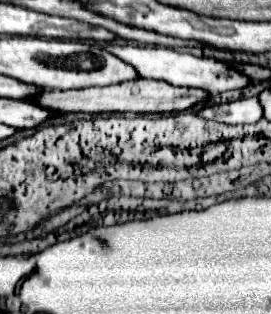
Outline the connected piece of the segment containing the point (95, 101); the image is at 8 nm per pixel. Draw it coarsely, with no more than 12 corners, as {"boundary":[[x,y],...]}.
{"boundary":[[160,80],[44,90],[56,112],[182,112],[208,102]]}

